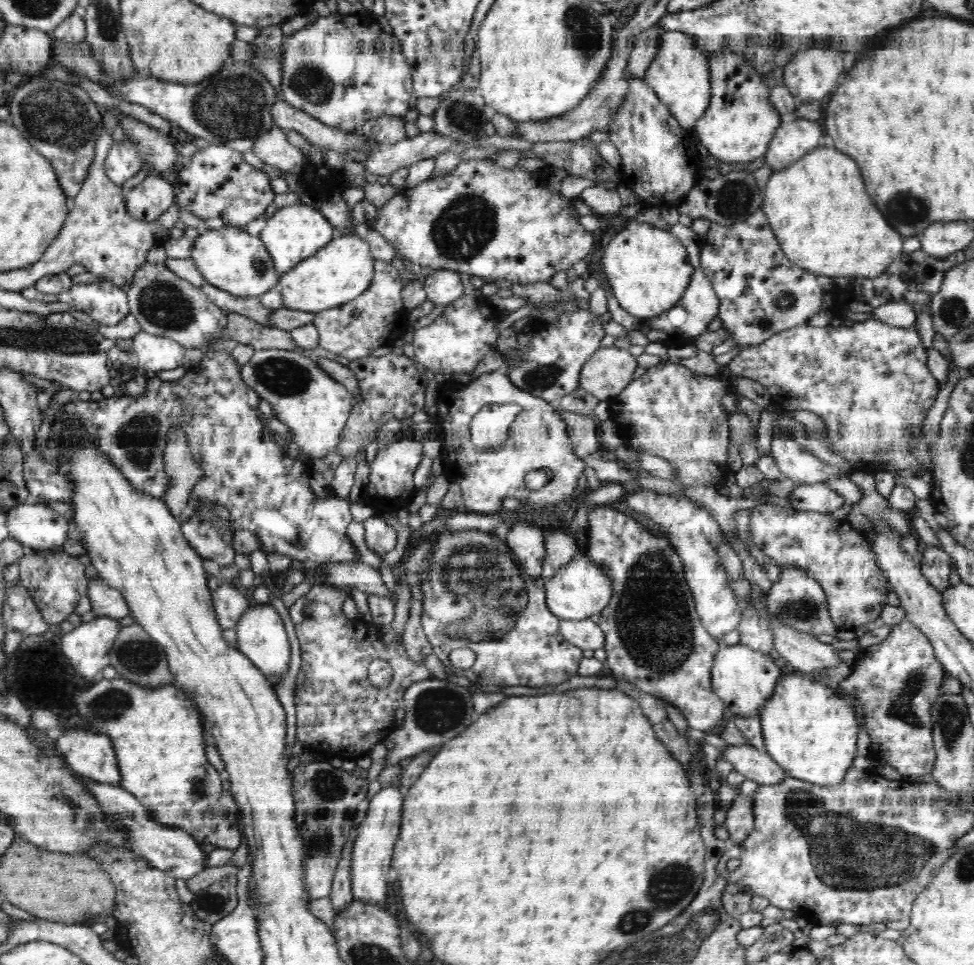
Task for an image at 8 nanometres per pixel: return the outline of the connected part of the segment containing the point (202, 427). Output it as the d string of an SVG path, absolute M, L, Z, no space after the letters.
M226 350L214 352L205 351L205 356L193 369L194 374L184 374L176 382L162 382L158 377L149 375L145 390L141 396L126 396L117 394L111 398L104 398L100 402L68 402L56 413L56 434L50 432L48 445L44 451L36 455L26 456L23 464L23 476L30 494L36 496L38 502L58 500L71 504L72 481L68 479L68 472L59 469L62 462L62 452L58 449L58 442L66 443L66 451L74 454L74 450L86 448L86 436L91 440L97 454L103 454L112 467L117 468L124 479L130 482L131 488L141 494L164 499L168 492L169 479L165 470L164 448L168 444L168 432L174 428L181 428L185 434L187 447L192 453L193 461L200 465L204 477L200 484L194 485L190 491L188 505L195 509L200 501L212 499L217 504L224 505L230 512L230 520L235 529L250 531L260 539L259 549L266 552L286 554L292 559L306 563L356 563L358 553L350 538L346 535L346 528L352 522L350 501L348 498L330 494L327 498L318 499L310 487L311 473L308 461L290 459L286 450L275 441L275 431L266 427L260 419L258 403L260 397L254 393L242 379L241 366Z

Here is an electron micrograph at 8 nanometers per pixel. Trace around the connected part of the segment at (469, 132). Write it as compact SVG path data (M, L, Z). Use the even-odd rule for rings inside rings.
M460 79L450 92L439 96L437 111L433 114L433 130L448 136L454 142L471 142L487 137L482 95L478 89L462 88Z

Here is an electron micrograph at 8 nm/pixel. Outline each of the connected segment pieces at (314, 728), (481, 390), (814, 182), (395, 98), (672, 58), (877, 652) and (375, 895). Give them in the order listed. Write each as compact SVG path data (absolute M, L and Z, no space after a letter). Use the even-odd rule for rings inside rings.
M317 582L287 609L300 643L301 669L304 671L304 683L302 686L296 685L294 691L297 716L295 739L303 742L317 756L332 750L343 759L356 761L368 755L377 742L384 741L398 728L396 710L404 702L406 689L411 684L431 678L431 672L425 667L426 663L418 664L413 660L400 641L386 646L374 626L358 622L358 630L354 630L354 622L346 617L343 608L349 591L346 586L338 588ZM376 658L386 660L392 666L392 682L386 688L376 688L368 680L368 668Z
M503 369L474 377L445 401L439 414L442 415L443 476L449 483L456 482L460 486L465 508L474 510L474 513L492 515L497 514L500 502L506 496L546 506L562 502L574 494L586 464L573 451L566 432L566 421L557 414L555 403L548 403L523 392L508 379ZM506 403L515 404L520 409L512 424L510 436L497 448L477 449L471 439L472 418L486 405ZM536 470L546 471L548 482L542 489L531 490L524 484L525 476Z
M819 146L782 170L773 171L764 191L762 212L781 249L800 269L847 280L858 275L875 277L903 252L902 236L874 208L856 162L836 148ZM862 242L868 250L860 250Z
M328 14L318 17L312 26L306 25L306 28L300 29L291 35L285 36L283 40L283 49L281 52L282 76L281 76L281 93L284 94L284 100L294 107L295 110L306 112L311 118L318 119L318 122L326 127L338 128L347 133L360 132L362 125L370 119L378 119L382 115L401 116L403 117L408 110L414 110L417 105L418 95L413 87L413 78L411 75L411 66L408 64L406 57L403 55L402 45L398 37L385 26L384 30L378 28L368 28L368 26L346 26L338 14Z
M678 30L662 34L655 52L654 60L647 68L643 82L658 95L660 102L682 129L691 131L706 112L710 102L710 71L707 62L708 54L695 44L691 34Z
M904 619L899 624L891 626L890 634L882 642L861 649L860 654L859 662L851 667L850 674L839 683L839 686L862 703L867 733L871 738L871 755L882 764L889 764L895 768L904 779L930 774L936 760L932 708L934 702L940 698L946 677L945 668L936 658L930 639L926 638L918 627Z
M397 783L382 787L369 802L369 808L364 821L359 825L358 836L354 843L353 853L351 856L350 881L352 884L352 894L354 899L364 901L377 901L377 904L384 904L386 908L386 898L388 898L388 882L386 880L387 873L392 869L391 860L392 852L394 852L394 844L398 840L400 834L400 818L402 818L402 794L406 794L406 790Z

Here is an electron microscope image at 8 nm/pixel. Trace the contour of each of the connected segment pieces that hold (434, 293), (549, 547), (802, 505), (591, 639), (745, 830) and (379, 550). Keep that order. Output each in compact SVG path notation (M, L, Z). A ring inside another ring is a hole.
M437 269L425 277L424 286L427 300L431 300L435 305L448 306L464 294L462 278L458 271Z
M554 532L554 534L546 536L545 559L541 576L546 579L552 578L577 556L578 549L574 538L567 533Z
M826 483L795 484L787 498L790 504L798 510L822 514L832 513L845 503L845 497Z
M589 618L585 620L561 620L560 633L582 650L596 650L605 643L604 631Z
M738 793L731 802L732 808L726 813L726 821L723 824L730 833L729 846L739 845L748 838L755 828L755 819L752 798L750 795Z
M374 515L363 521L365 542L368 548L380 558L390 552L399 540L398 532L380 515Z

